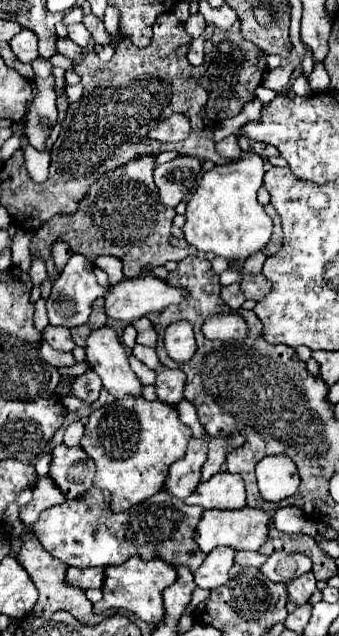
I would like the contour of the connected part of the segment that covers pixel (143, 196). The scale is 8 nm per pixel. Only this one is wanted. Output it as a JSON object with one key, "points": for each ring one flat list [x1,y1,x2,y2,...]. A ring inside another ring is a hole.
{"points":[[139,155,127,165,101,175,89,187,73,215,57,215,33,233,29,245,31,257,41,257,47,261,47,273,51,279,57,279,59,271,55,271,55,265,51,263,51,247,57,241,65,241,73,253,87,257,91,263,99,255,113,255,121,259,125,277,133,279,143,273,143,267,157,267,167,261,181,261,183,257,193,255,193,247,177,249,169,245,175,209,163,207,163,203,159,203,159,191,155,191,153,183,153,169,155,155]]}

